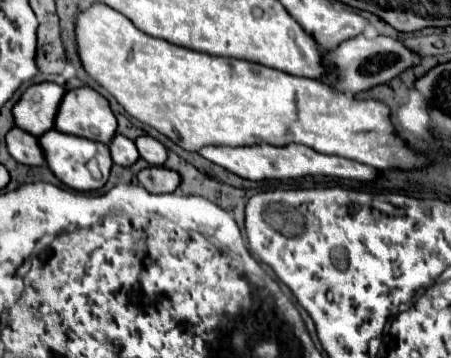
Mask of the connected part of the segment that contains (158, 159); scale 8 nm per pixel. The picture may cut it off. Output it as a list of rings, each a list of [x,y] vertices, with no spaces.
[[[141,136],[141,138],[135,140],[135,144],[137,144],[137,150],[139,150],[141,158],[147,160],[149,164],[153,164],[153,166],[163,166],[163,164],[165,164],[165,160],[167,160],[167,150],[165,150],[165,146],[163,146],[161,142],[157,142],[155,138],[151,138],[151,136]]]

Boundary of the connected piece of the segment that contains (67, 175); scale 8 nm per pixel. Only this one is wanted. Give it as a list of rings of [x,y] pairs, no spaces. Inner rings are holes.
[[[55,128],[49,130],[47,134],[43,134],[43,136],[39,138],[39,142],[41,142],[41,148],[43,148],[43,152],[45,152],[47,166],[49,166],[49,168],[53,170],[53,174],[55,174],[63,184],[67,184],[69,188],[79,190],[79,192],[91,192],[91,190],[99,190],[99,188],[107,182],[109,170],[111,170],[111,166],[113,166],[111,156],[109,156],[109,146],[107,146],[107,144],[91,142],[91,140],[87,140],[87,138],[77,138],[77,136],[73,136],[73,134],[63,134],[63,132],[55,130]],[[91,158],[95,158],[97,164],[99,164],[99,170],[101,170],[101,174],[103,174],[101,180],[95,180],[95,178],[89,174],[89,170],[87,170],[87,162],[89,162]]]

